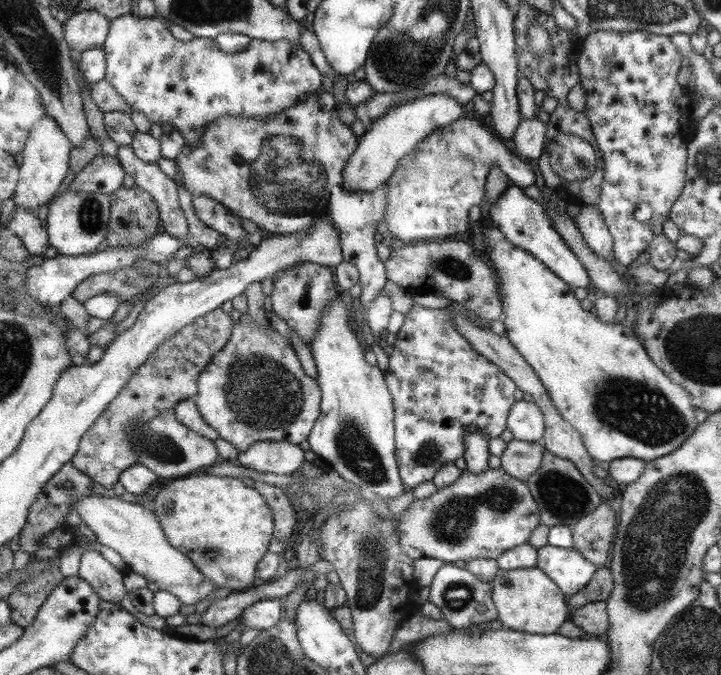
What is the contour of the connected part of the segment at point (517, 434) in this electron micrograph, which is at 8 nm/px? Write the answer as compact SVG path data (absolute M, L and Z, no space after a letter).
M521 399L509 409L508 429L515 440L541 442L544 431L542 412L533 401Z

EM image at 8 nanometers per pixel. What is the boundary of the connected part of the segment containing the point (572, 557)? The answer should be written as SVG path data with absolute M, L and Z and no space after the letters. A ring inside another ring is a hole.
M548 545L536 550L536 567L569 597L583 590L592 581L595 572L592 562L581 558L575 549Z

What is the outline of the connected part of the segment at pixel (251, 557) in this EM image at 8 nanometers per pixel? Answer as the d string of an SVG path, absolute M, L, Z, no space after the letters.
M191 474L173 480L153 499L154 514L164 530L165 539L179 553L185 554L213 585L231 589L231 592L250 589L257 583L256 566L268 552L275 527L268 503L253 488L243 486L239 479L211 474Z

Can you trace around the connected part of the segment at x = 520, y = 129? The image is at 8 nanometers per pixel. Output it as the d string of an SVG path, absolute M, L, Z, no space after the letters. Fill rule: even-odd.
M536 117L523 119L517 125L513 138L508 142L524 160L535 163L544 152L545 127L546 123L540 122Z

